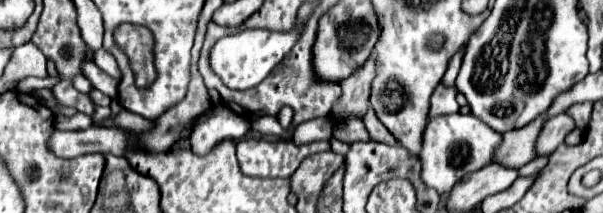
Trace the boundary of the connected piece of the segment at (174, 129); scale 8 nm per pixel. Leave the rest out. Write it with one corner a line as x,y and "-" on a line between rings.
192,64
192,80
186,98
162,118
158,118
154,130
140,134
140,144
144,146
144,150
170,150
184,138
184,132
192,128
192,122
210,110
212,100
208,96
208,88
204,86
196,66

